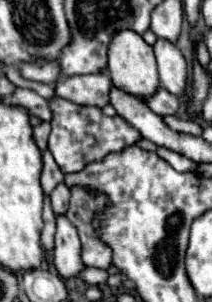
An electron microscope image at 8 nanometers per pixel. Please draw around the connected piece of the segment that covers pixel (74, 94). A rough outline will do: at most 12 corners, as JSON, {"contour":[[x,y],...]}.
{"contour":[[104,73],[66,77],[56,95],[76,105],[104,107]]}

